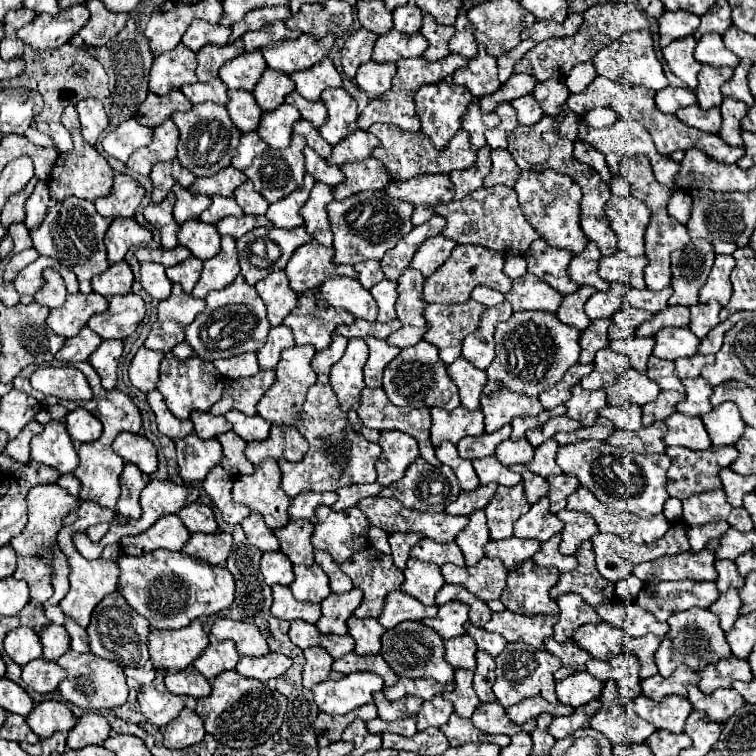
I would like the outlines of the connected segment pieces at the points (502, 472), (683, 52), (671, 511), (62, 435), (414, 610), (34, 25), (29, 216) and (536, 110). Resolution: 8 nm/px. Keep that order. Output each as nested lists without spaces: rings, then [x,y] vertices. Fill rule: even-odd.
[[[486,456],[486,458],[480,458],[480,460],[472,460],[474,464],[474,470],[480,478],[480,484],[490,484],[490,482],[496,482],[500,486],[514,486],[518,484],[522,478],[520,474],[508,470],[506,466],[502,466],[496,456]]]
[[[688,36],[688,38],[678,38],[676,42],[670,42],[666,48],[662,48],[664,60],[668,62],[672,74],[676,74],[692,90],[698,86],[696,76],[702,68],[702,64],[696,62],[694,58],[694,46],[696,46],[694,36]]]
[[[670,497],[664,504],[663,513],[671,523],[681,519],[682,517],[681,500]]]
[[[62,420],[48,422],[44,426],[44,432],[32,438],[30,448],[32,448],[32,460],[44,462],[56,468],[60,474],[74,472],[78,466],[78,454]]]
[[[394,590],[388,594],[384,610],[378,616],[378,622],[390,630],[404,620],[424,620],[424,618],[436,616],[436,612],[438,612],[438,606],[424,606],[416,598],[400,590]]]
[[[84,4],[60,10],[56,16],[36,14],[36,18],[28,26],[22,26],[18,30],[18,38],[36,50],[56,48],[70,42],[70,38],[78,34],[78,30],[88,22],[88,18],[90,12]]]
[[[40,182],[40,184],[36,186],[36,190],[32,192],[32,196],[26,200],[26,206],[24,206],[24,210],[26,210],[26,220],[24,220],[24,224],[26,224],[30,230],[36,228],[36,226],[42,222],[42,218],[44,218],[44,214],[46,214],[46,210],[48,210],[48,202],[50,202],[48,186],[46,186],[46,182]]]
[[[532,94],[522,96],[522,98],[516,98],[516,100],[512,102],[512,106],[514,106],[516,112],[518,112],[518,122],[520,122],[520,124],[526,124],[526,126],[536,124],[536,122],[544,116],[540,104],[536,102],[536,98],[534,98]]]

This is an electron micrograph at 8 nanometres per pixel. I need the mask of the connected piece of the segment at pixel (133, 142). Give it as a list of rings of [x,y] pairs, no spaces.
[[[130,118],[102,138],[102,148],[110,156],[126,162],[134,150],[148,146],[148,142],[152,142],[152,128],[142,126],[140,122],[136,122],[136,118]]]

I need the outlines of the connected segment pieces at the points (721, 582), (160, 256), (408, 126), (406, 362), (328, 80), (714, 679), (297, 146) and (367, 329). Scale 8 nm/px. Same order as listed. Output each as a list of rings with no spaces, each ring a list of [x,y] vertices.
[[[716,560],[714,566],[718,572],[716,586],[720,592],[726,592],[728,588],[742,588],[744,586],[744,578],[738,574],[736,564],[732,560]]]
[[[176,246],[172,250],[158,248],[158,250],[152,250],[150,254],[152,254],[152,262],[158,262],[158,264],[168,268],[168,266],[176,266],[176,264],[184,262],[190,256],[190,250],[184,248],[184,246]]]
[[[448,54],[448,58],[442,58],[438,62],[428,62],[422,56],[396,62],[398,72],[392,80],[392,88],[388,90],[388,94],[374,98],[368,104],[368,108],[362,112],[362,116],[358,120],[358,126],[362,130],[368,130],[376,122],[386,122],[386,124],[396,124],[408,132],[420,132],[420,120],[416,118],[416,110],[414,110],[414,92],[418,92],[418,88],[424,84],[436,84],[436,82],[444,80],[446,76],[454,74],[458,68],[464,68],[466,64],[468,64],[468,58],[464,58],[460,54]]]
[[[426,340],[418,342],[416,346],[400,350],[400,354],[384,370],[382,388],[394,406],[410,406],[410,408],[438,406],[442,410],[454,410],[460,406],[458,388],[450,380],[446,364],[438,356],[438,348],[434,344],[428,344]]]
[[[324,58],[322,62],[308,70],[290,74],[290,78],[296,82],[296,92],[300,92],[306,100],[320,100],[322,90],[342,86],[342,78],[332,60],[328,58]]]
[[[736,656],[724,658],[712,666],[704,666],[704,670],[698,670],[698,674],[700,674],[698,688],[706,694],[714,692],[716,688],[732,688],[734,680],[750,682],[754,678],[748,662]]]
[[[294,132],[290,146],[268,148],[260,158],[252,160],[248,170],[244,170],[244,174],[268,202],[278,202],[300,186],[306,174],[302,156],[304,146],[304,136]]]
[[[354,320],[354,324],[346,326],[340,324],[336,328],[338,334],[346,336],[346,338],[366,338],[366,336],[374,336],[380,340],[386,340],[390,336],[390,326],[388,324],[380,324],[380,322],[366,322],[366,320]]]

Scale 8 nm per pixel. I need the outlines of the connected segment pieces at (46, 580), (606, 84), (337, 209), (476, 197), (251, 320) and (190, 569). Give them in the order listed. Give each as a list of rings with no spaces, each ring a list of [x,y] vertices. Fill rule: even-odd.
[[[40,484],[34,486],[28,492],[28,524],[22,530],[20,536],[12,538],[10,546],[16,550],[18,556],[18,568],[14,572],[14,578],[24,580],[30,588],[30,598],[44,604],[52,596],[52,584],[50,584],[50,548],[56,542],[56,534],[62,528],[62,520],[78,510],[80,500],[74,498],[68,490],[60,488],[58,484]]]
[[[598,76],[584,92],[580,92],[576,96],[570,96],[568,98],[568,106],[570,106],[570,110],[574,110],[580,116],[590,112],[592,108],[612,108],[616,114],[620,114],[620,118],[628,118],[630,116],[630,118],[638,120],[652,134],[652,140],[654,140],[658,152],[664,154],[664,156],[670,156],[676,150],[688,150],[690,146],[706,152],[710,158],[714,158],[716,162],[724,162],[724,164],[736,164],[744,156],[744,148],[742,146],[728,146],[718,134],[708,134],[708,132],[690,128],[690,126],[682,124],[674,114],[660,112],[654,106],[654,92],[648,90],[648,88],[622,86],[622,84],[616,84],[612,80],[606,80],[606,78]]]
[[[360,192],[346,200],[332,200],[326,206],[328,220],[334,234],[334,258],[336,264],[356,264],[362,260],[380,260],[386,250],[394,248],[396,242],[414,228],[412,224],[412,202],[396,200],[386,192]]]
[[[482,186],[480,190],[468,194],[468,198],[436,204],[434,212],[446,218],[446,228],[442,230],[446,238],[452,238],[458,244],[480,244],[502,256],[522,256],[530,244],[540,238],[536,230],[526,222],[514,188],[508,186]]]
[[[238,274],[232,284],[206,296],[206,310],[186,326],[186,342],[196,356],[212,362],[218,358],[232,358],[244,352],[256,352],[268,336],[270,324],[266,320],[266,306],[256,294],[254,286],[248,286],[244,276]],[[228,326],[228,332],[224,332]],[[228,338],[228,340],[224,340]]]
[[[156,550],[144,556],[120,556],[116,560],[120,568],[118,592],[126,596],[126,602],[144,616],[152,628],[178,630],[192,620],[212,616],[234,602],[234,578],[222,566],[200,562],[184,552]]]

